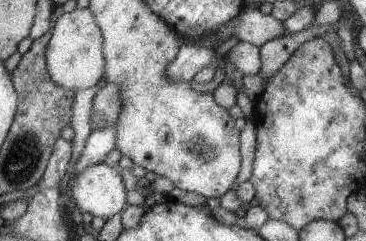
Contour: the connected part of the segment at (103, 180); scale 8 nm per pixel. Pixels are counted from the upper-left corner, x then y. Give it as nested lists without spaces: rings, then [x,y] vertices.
[[[96,163],[74,179],[72,199],[82,212],[107,220],[126,208],[126,189],[111,165]]]

